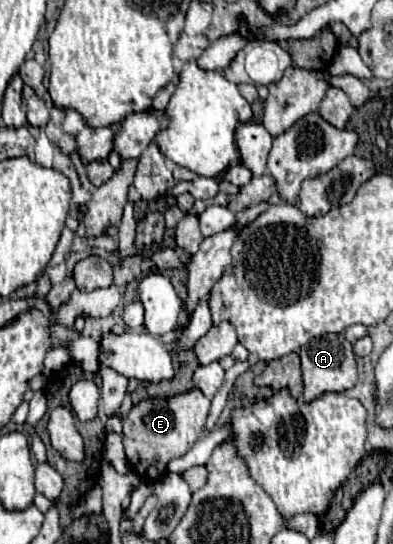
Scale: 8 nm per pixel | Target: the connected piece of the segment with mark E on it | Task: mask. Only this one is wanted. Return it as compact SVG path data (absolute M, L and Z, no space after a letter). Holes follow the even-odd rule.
M199 390L173 396L171 400L143 400L141 404L133 406L123 422L123 444L129 464L139 464L137 472L149 482L157 480L165 472L163 464L169 464L173 458L181 458L203 436L209 406L211 400ZM145 464L149 464L149 468L145 468Z

